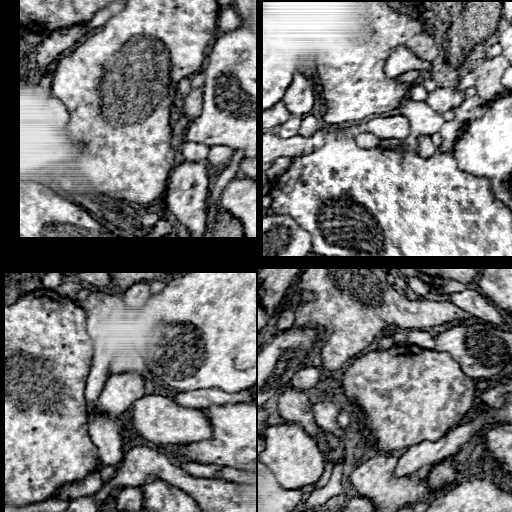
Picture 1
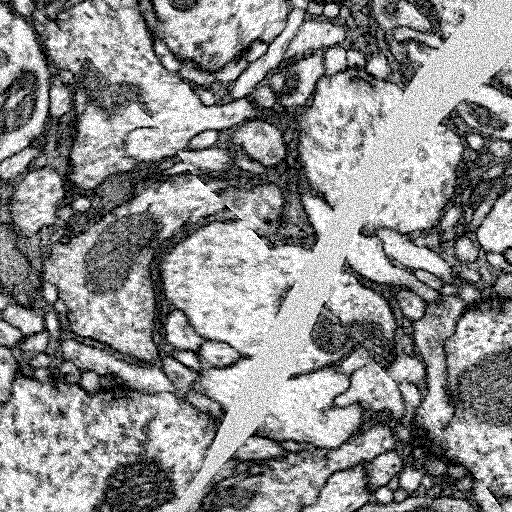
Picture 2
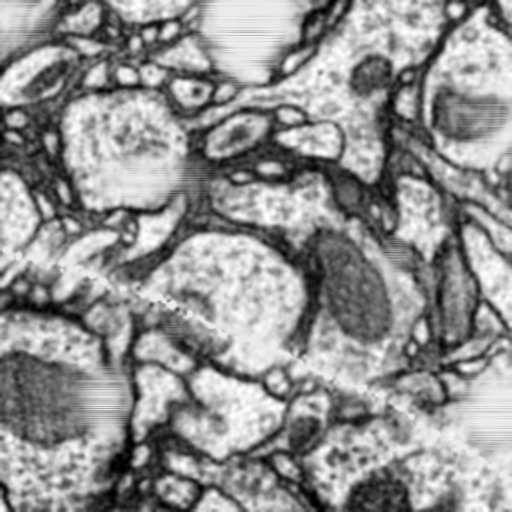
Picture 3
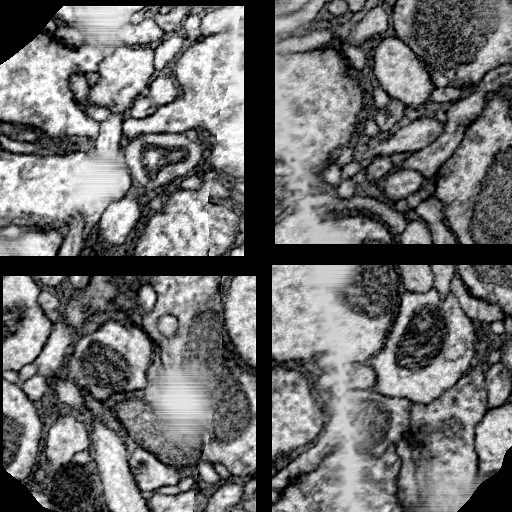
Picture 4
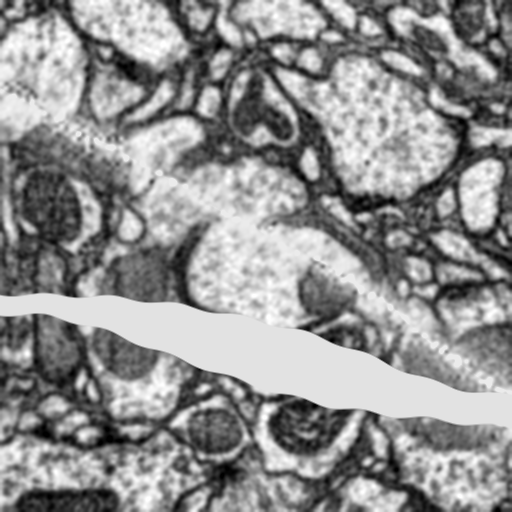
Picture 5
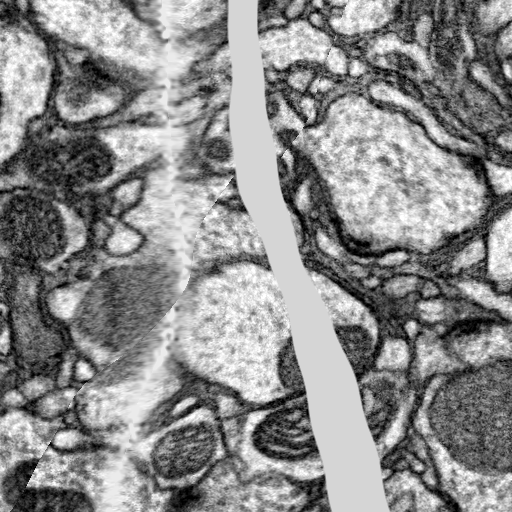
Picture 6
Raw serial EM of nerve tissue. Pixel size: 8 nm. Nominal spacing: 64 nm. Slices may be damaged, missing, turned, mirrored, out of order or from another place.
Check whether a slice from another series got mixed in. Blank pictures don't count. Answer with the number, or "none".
none

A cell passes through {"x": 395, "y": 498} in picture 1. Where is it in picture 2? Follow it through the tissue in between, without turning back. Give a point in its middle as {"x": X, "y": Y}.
{"x": 432, "y": 242}

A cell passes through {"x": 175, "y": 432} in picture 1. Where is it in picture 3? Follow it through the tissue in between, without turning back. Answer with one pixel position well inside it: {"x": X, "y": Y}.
{"x": 159, "y": 392}

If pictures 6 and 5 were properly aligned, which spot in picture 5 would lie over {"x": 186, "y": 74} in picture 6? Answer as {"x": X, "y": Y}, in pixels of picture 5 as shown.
{"x": 208, "y": 30}

